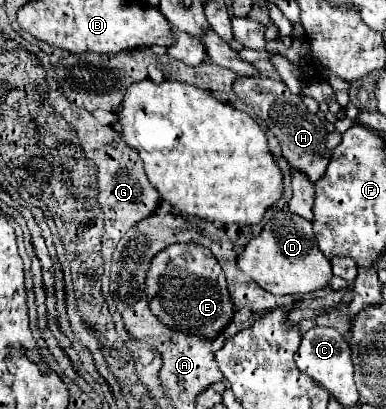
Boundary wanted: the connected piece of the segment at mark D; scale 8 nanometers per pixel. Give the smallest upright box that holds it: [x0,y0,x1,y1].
[237,210,333,296]

